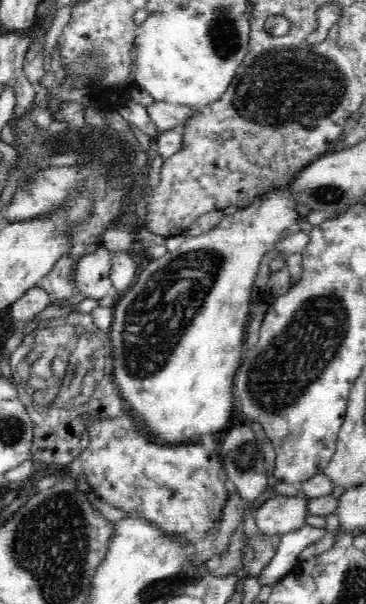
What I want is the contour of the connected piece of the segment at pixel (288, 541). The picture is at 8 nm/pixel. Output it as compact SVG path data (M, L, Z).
M304 524L298 530L282 534L272 562L262 570L262 586L276 584L280 578L284 578L296 566L298 556L308 546L312 546L316 540L320 540L324 536L324 532L326 532L326 528L314 528L310 524Z

